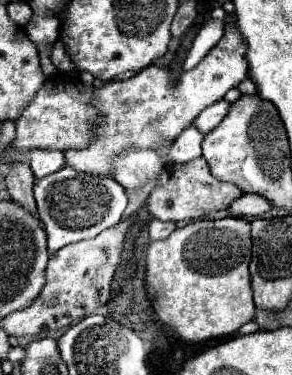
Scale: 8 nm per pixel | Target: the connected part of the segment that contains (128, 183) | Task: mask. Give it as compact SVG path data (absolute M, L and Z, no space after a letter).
M129 147L129 149L125 149L123 155L117 155L113 159L113 177L123 187L141 187L147 181L157 179L157 175L161 171L163 171L163 163L161 163L157 151L153 151L153 149L135 149L135 147Z

